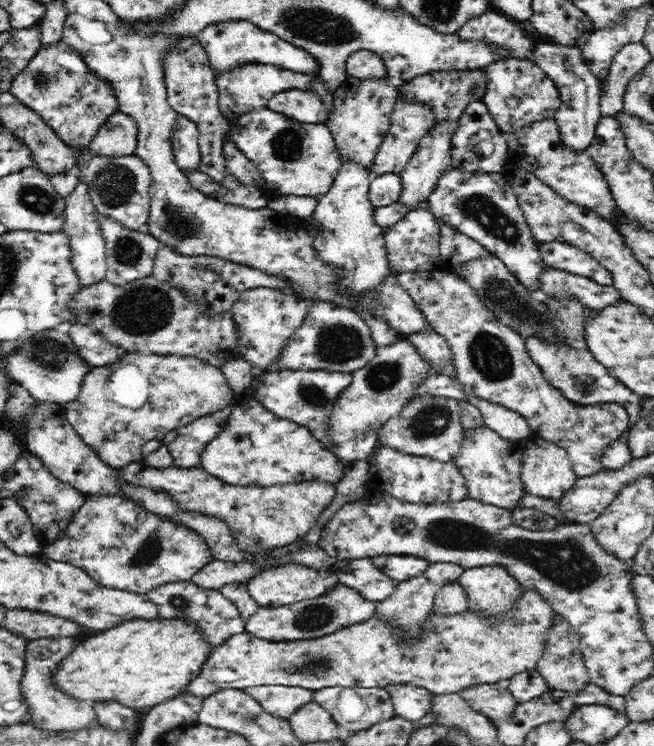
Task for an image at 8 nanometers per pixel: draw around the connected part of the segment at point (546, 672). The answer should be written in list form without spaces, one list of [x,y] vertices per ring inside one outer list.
[[[552,614],[552,624],[548,626],[544,635],[544,646],[536,661],[536,669],[551,689],[574,691],[584,688],[589,680],[581,650],[579,649],[577,630],[574,629],[562,614]]]

